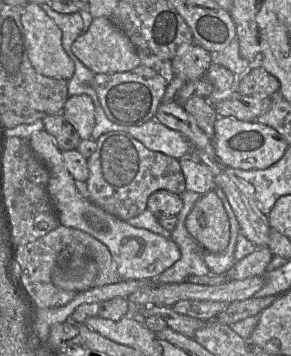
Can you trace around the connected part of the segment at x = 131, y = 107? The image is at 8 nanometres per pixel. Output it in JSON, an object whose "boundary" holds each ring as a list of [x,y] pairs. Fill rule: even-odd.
{"boundary":[[[140,64],[127,72],[95,74],[93,88],[109,120],[124,126],[140,126],[155,114],[163,101],[168,83],[155,68]]]}

